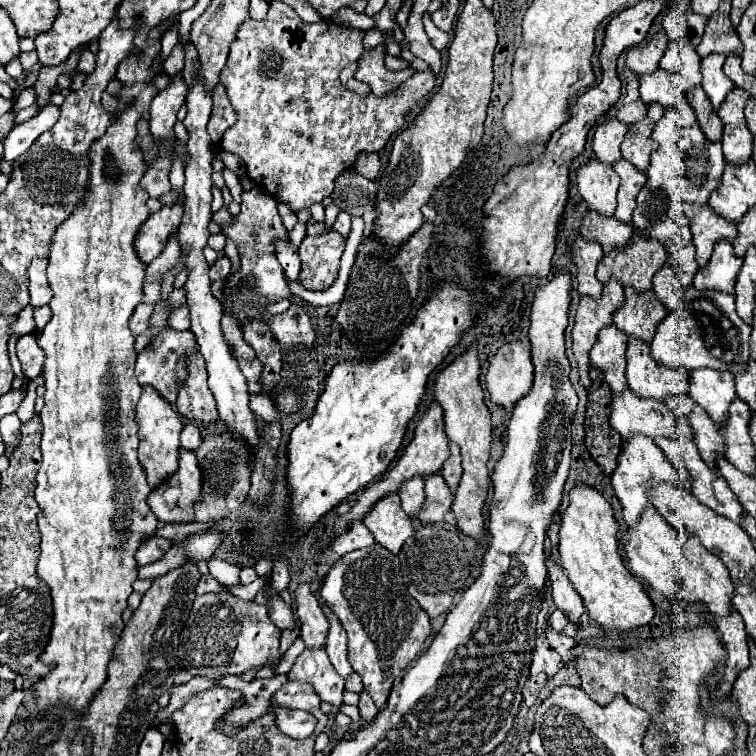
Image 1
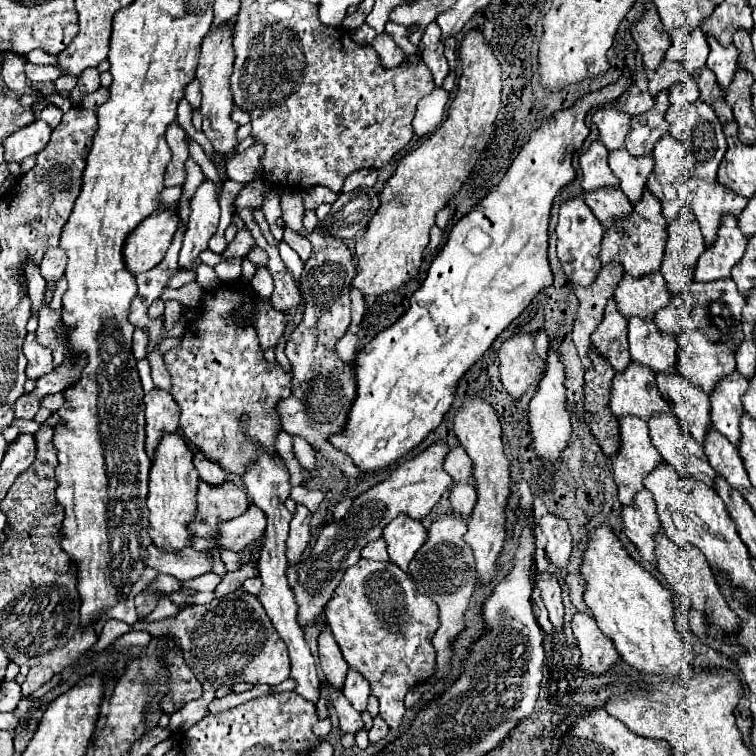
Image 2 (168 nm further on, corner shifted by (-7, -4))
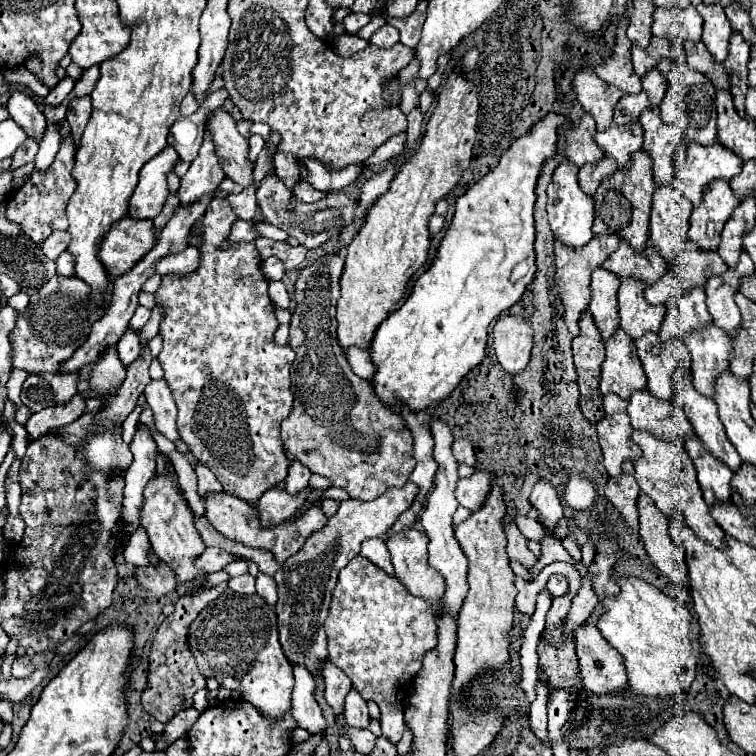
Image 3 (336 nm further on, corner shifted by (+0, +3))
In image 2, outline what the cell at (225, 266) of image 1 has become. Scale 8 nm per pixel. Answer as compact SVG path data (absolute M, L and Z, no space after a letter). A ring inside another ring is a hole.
M227 259L219 265L215 265L215 273L223 283L237 281L241 277L241 259Z

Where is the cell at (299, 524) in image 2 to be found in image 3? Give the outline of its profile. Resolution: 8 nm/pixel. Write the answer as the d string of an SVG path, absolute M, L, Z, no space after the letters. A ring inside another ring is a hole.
M292 460L292 464L288 466L288 478L286 478L286 490L290 494L298 494L300 490L304 490L308 486L308 480L310 480L312 472L300 464L298 460Z

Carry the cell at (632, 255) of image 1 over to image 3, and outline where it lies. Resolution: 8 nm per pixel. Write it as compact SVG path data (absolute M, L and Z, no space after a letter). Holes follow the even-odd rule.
M644 150L636 152L624 168L618 168L612 176L606 176L596 194L594 194L594 234L616 234L622 240L628 240L634 250L644 250L648 240L648 220L650 220L650 204L652 194L656 190L656 182L652 178L652 160Z

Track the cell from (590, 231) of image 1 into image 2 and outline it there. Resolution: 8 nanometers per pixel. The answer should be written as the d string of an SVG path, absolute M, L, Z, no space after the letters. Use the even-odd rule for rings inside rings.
M619 187L585 193L585 203L591 209L591 213L597 215L603 227L613 223L615 219L627 219L633 207Z

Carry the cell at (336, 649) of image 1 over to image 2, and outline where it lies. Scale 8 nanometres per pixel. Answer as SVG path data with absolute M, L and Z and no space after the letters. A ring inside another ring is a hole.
M349 669L347 679L343 683L343 695L353 703L353 707L357 711L365 711L367 697L369 697L369 683L367 683L367 679L363 679L363 675L359 675L359 671L351 671Z

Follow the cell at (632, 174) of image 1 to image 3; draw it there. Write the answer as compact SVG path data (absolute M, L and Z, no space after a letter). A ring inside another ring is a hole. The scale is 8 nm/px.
M640 122L626 124L624 128L618 128L614 124L604 132L596 132L594 140L606 154L616 158L618 166L624 166L630 156L642 148L642 128Z

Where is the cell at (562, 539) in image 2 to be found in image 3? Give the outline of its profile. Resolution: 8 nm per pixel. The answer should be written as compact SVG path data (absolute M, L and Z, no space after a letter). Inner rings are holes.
M538 480L530 494L530 504L540 512L538 520L554 532L558 520L564 516L556 488L552 488L552 484L546 484L544 480Z

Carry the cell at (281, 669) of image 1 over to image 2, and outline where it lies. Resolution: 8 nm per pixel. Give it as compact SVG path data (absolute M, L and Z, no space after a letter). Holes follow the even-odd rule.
M253 687L251 691L245 691L245 693L229 693L229 695L225 695L223 699L215 699L209 707L213 709L213 711L223 711L223 709L231 709L231 707L237 707L237 705L241 705L241 703L245 703L245 701L249 701L249 699L255 699L255 697L261 697L261 695L265 695L265 693L269 693L273 687Z

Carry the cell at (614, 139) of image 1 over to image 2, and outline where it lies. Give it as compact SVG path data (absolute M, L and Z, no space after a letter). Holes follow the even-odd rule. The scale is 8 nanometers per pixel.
M607 107L607 109L599 109L593 115L593 121L599 127L601 143L607 147L607 151L617 151L617 149L625 147L627 127L631 121L631 117L627 113Z

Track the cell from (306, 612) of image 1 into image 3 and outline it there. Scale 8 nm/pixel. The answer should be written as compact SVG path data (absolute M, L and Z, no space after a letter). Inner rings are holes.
M326 662L322 668L322 678L324 678L324 688L326 688L326 702L334 710L336 716L342 714L342 704L346 694L352 688L352 682L340 668L336 668L332 662Z

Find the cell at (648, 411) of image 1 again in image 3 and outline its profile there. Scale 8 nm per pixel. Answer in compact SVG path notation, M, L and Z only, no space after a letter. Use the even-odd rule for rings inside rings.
M618 326L618 332L614 332L606 342L606 360L602 364L602 376L600 376L600 390L602 394L608 394L610 390L616 392L620 398L630 398L634 390L646 388L646 376L640 368L640 360L636 356L634 340Z

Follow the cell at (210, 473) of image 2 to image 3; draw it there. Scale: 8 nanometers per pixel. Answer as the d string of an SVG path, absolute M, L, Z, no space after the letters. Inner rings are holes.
M198 462L194 470L196 470L196 476L198 476L198 494L200 496L222 492L222 484L218 482L218 478L204 464Z

